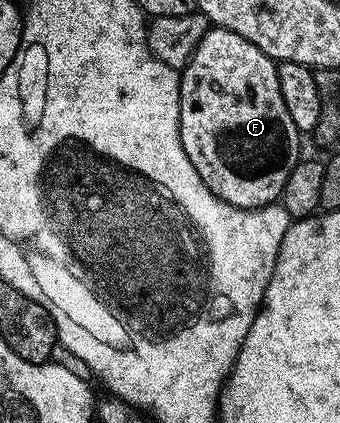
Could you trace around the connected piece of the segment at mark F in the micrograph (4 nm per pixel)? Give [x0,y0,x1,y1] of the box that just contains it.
[180,27,300,211]

